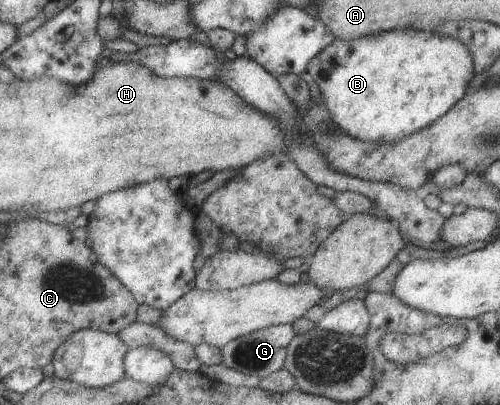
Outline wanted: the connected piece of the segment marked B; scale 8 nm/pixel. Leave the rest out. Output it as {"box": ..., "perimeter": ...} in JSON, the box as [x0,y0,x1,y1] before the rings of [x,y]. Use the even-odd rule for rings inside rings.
{"box":[308,28,474,145],"perimeter":[[[414,28],[370,32],[362,38],[348,40],[337,38],[309,64],[308,73],[318,85],[339,129],[360,142],[376,142],[377,145],[394,144],[443,117],[465,95],[474,75],[470,53],[463,44]]]}

